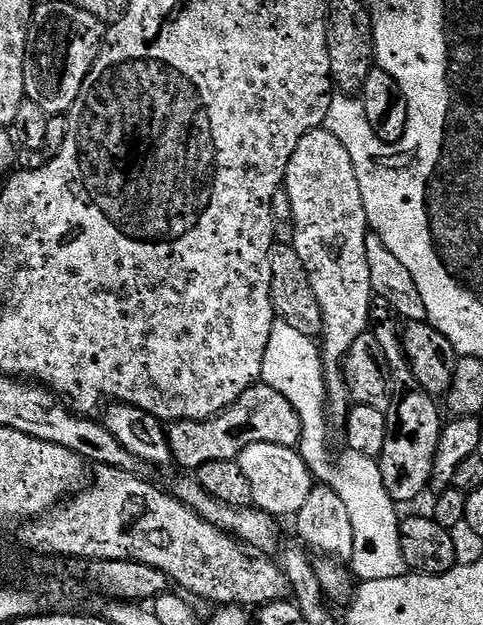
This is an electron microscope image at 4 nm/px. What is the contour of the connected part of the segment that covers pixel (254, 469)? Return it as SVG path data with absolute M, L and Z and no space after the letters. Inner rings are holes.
M251 444L238 458L237 463L249 478L253 490L254 507L270 512L276 518L302 513L305 502L311 496L313 472L295 448L286 448L280 444Z

